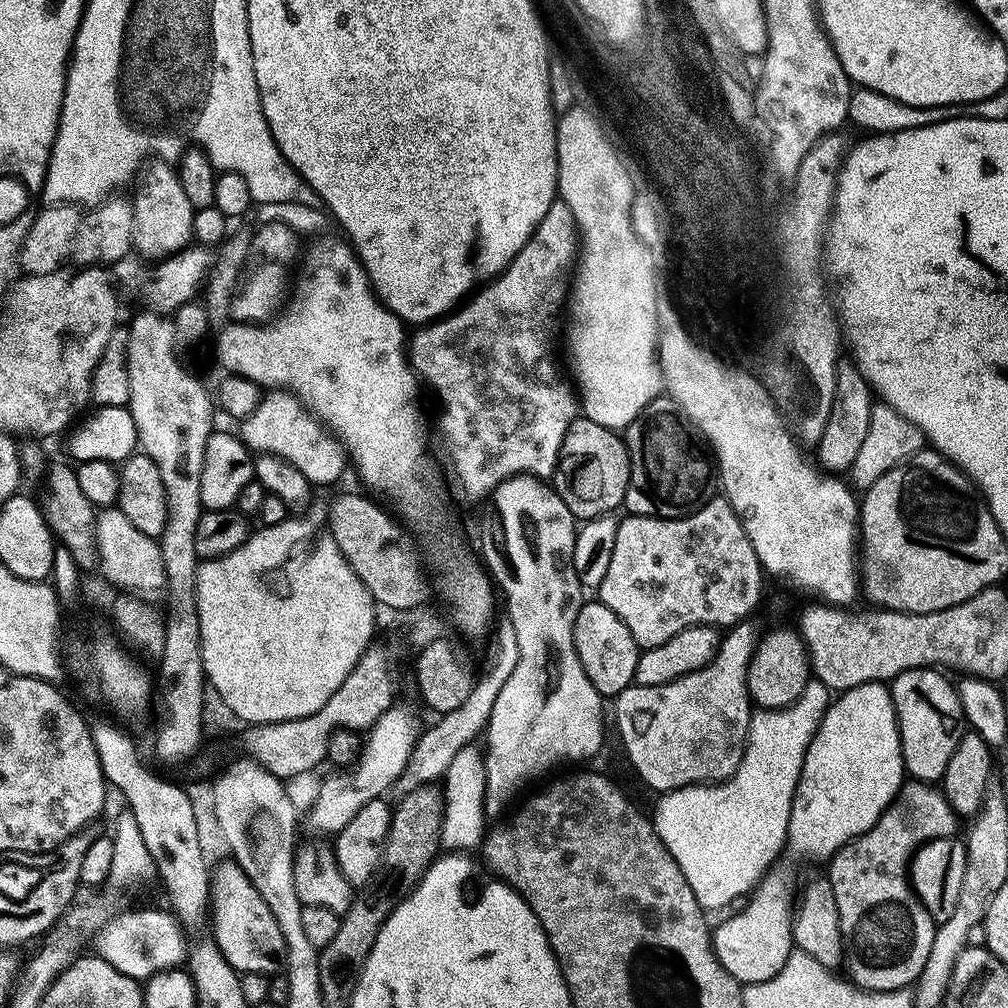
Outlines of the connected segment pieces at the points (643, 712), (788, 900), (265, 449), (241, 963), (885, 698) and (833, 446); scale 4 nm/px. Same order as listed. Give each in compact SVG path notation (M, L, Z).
M741 622L733 624L723 633L722 639L716 646L716 653L711 660L698 670L686 674L677 680L671 680L658 686L642 686L633 682L626 690L622 690L614 698L616 704L616 732L620 735L620 744L624 747L624 752L628 755L628 760L632 763L634 771L640 775L640 780L648 788L653 788L656 794L673 792L679 788L688 788L692 784L719 784L721 780L729 780L734 774L734 770L742 762L744 757L744 745L748 742L748 721L750 719L750 701L748 698L748 663L752 657L752 651L756 649L758 631L752 622Z
M772 870L756 885L748 905L741 912L733 914L729 920L715 925L712 933L712 948L718 962L741 985L747 986L766 982L782 970L788 955L794 950L792 943L792 914L794 892L782 873Z
M272 390L265 395L264 400L239 425L238 435L244 445L256 454L276 456L289 463L296 470L300 470L312 486L318 484L332 484L344 472L346 468L346 453L344 445L332 435L331 431L310 411L307 403L295 391Z
M228 858L215 865L210 876L210 918L214 942L237 973L262 972L276 974L284 964L284 939L270 906L262 902L262 894L253 886L250 877Z
M883 683L859 684L841 692L829 703L820 720L818 730L804 755L804 765L792 809L788 819L787 851L806 859L827 861L844 844L861 836L886 809L901 784L905 783L904 759L900 749L900 728L896 725L896 711L892 705L892 693Z
M844 362L839 365L833 408L830 410L829 420L822 430L820 440L814 445L817 456L815 459L819 467L828 474L840 474L842 470L851 469L854 458L858 458L858 449L862 447L862 442L866 438L866 430L870 430L874 388L869 377L862 371L861 365L853 363Z

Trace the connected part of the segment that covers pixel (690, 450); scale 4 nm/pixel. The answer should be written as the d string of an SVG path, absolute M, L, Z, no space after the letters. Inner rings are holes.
M668 395L654 397L622 432L630 458L630 482L626 486L623 507L628 508L627 511L634 516L661 516L664 520L676 520L679 516L686 516L705 503L709 495L708 483L711 480L713 483L714 480L714 460L709 449L696 445L698 436L694 431L692 419L684 412L684 405L679 399L675 395Z

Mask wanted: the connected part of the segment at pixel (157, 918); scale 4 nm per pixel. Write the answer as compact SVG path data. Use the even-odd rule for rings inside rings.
M140 908L109 917L95 937L95 953L116 970L144 982L156 973L179 967L187 957L188 944L184 942L181 923L171 911L162 908Z

